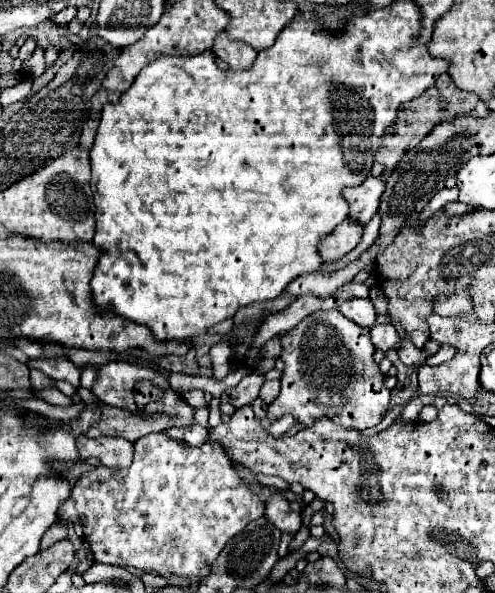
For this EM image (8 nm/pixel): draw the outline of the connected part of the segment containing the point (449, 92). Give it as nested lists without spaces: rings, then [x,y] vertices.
[[[441,74],[441,78],[437,80],[437,86],[425,90],[421,96],[413,98],[411,102],[403,104],[397,112],[397,118],[395,118],[395,124],[387,130],[385,138],[381,140],[381,150],[377,150],[375,154],[375,160],[379,164],[383,164],[383,174],[381,174],[381,180],[385,182],[389,178],[389,174],[395,170],[397,162],[405,156],[407,150],[415,148],[439,122],[443,120],[449,120],[449,118],[455,118],[455,116],[463,116],[463,114],[469,114],[469,110],[477,104],[477,96],[471,94],[471,92],[463,92],[459,90],[453,80],[449,78],[449,74]]]

